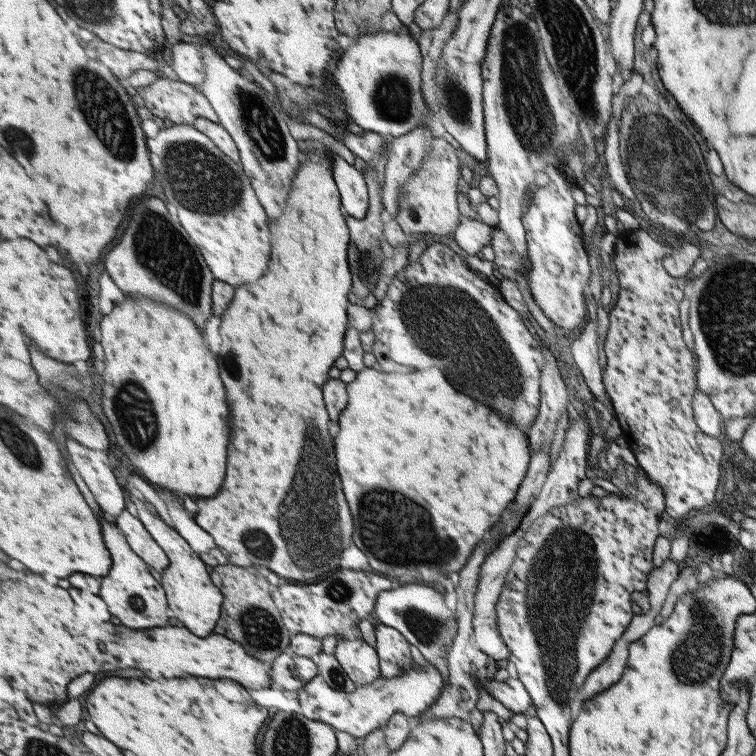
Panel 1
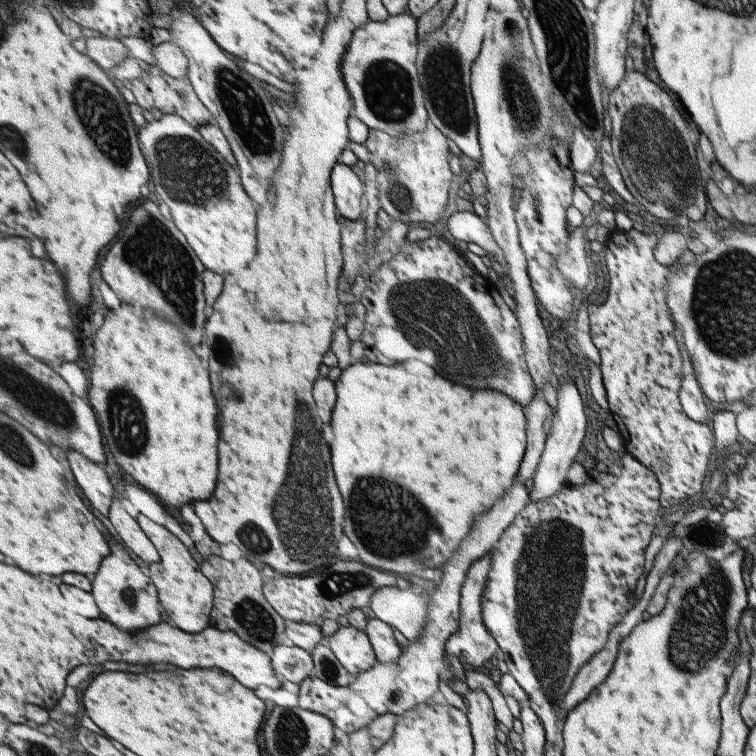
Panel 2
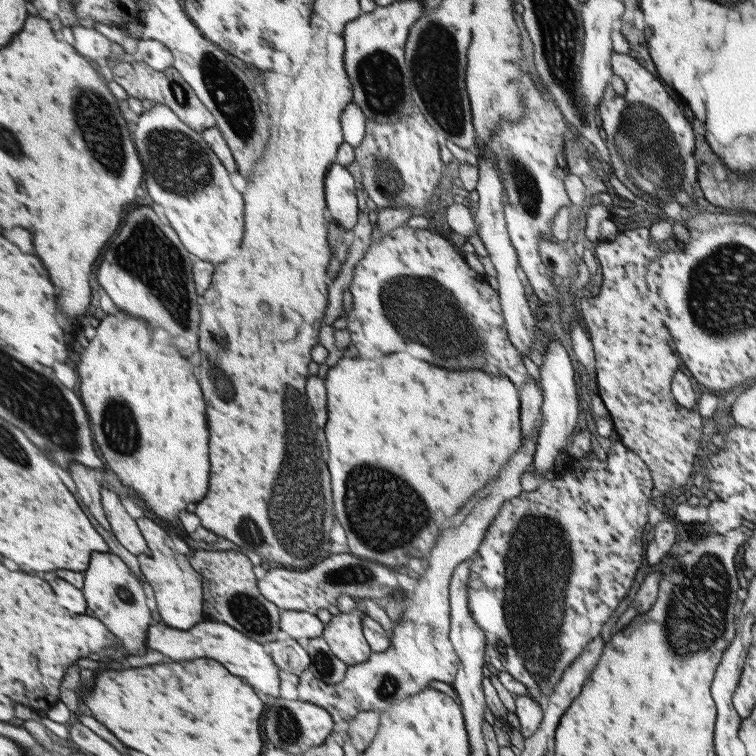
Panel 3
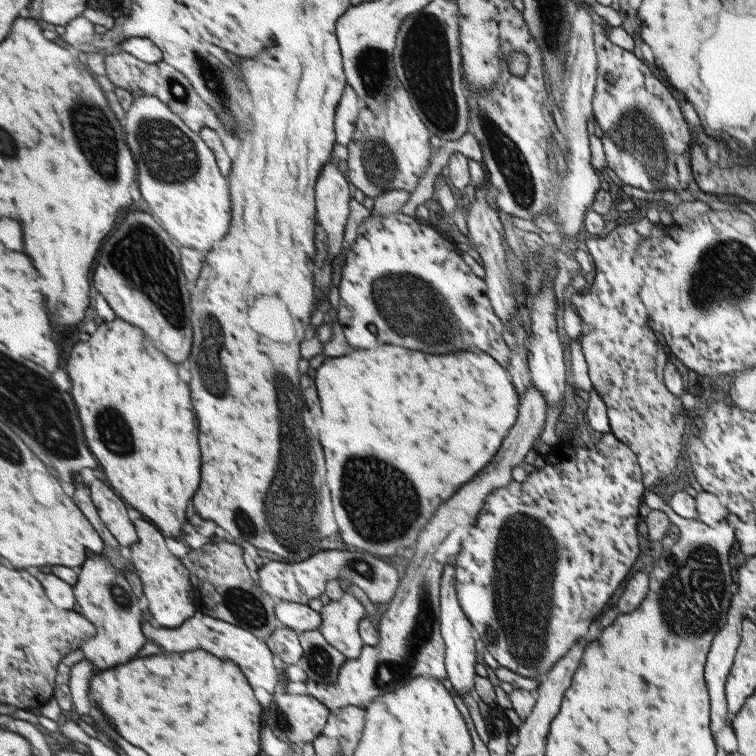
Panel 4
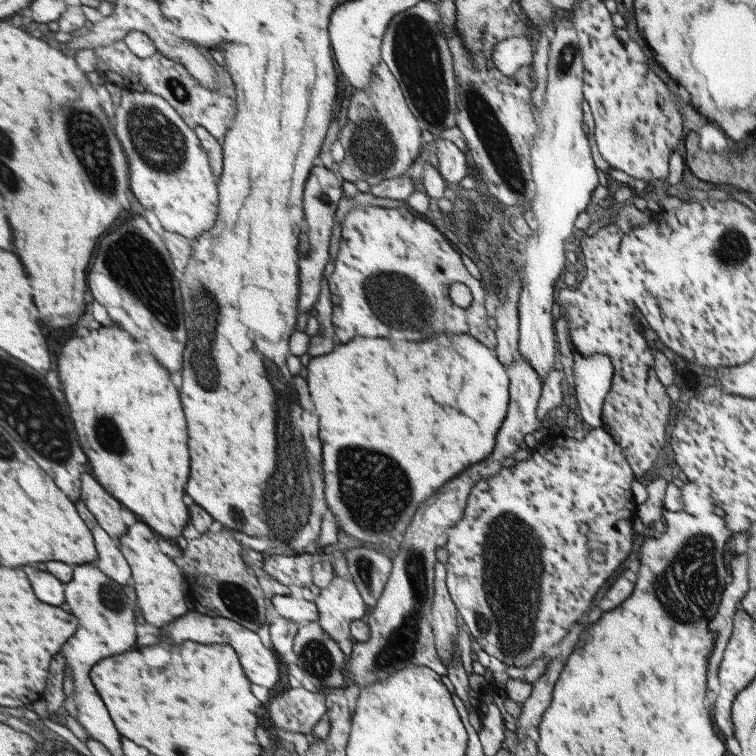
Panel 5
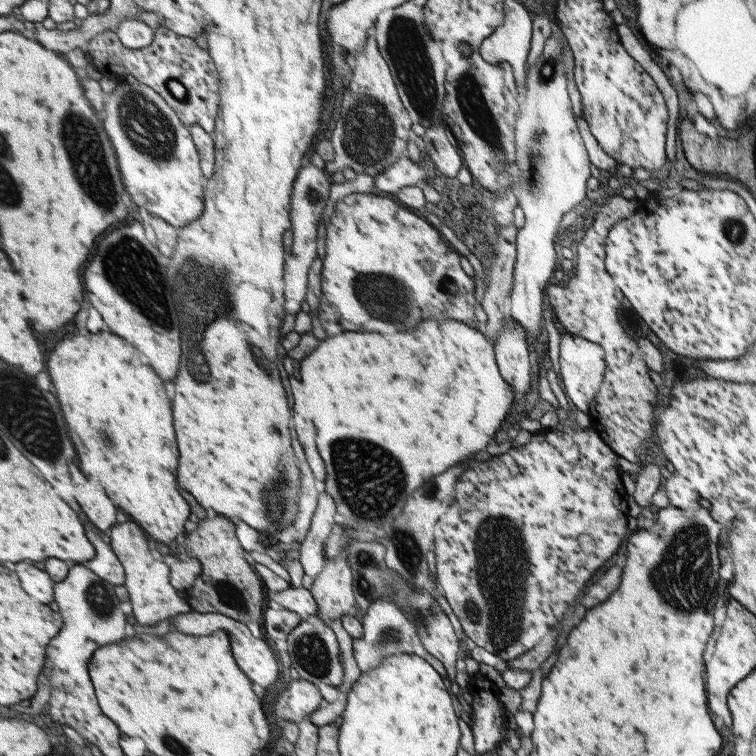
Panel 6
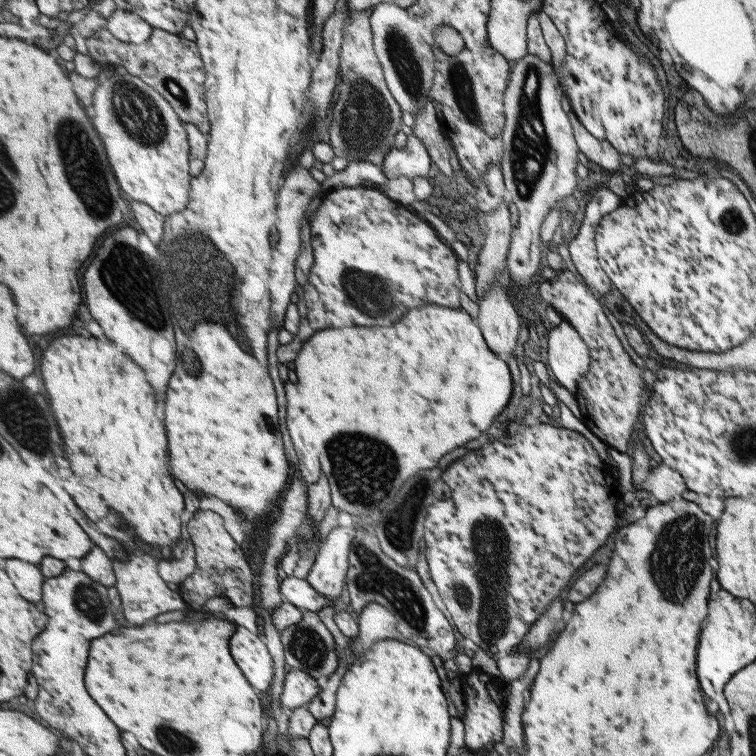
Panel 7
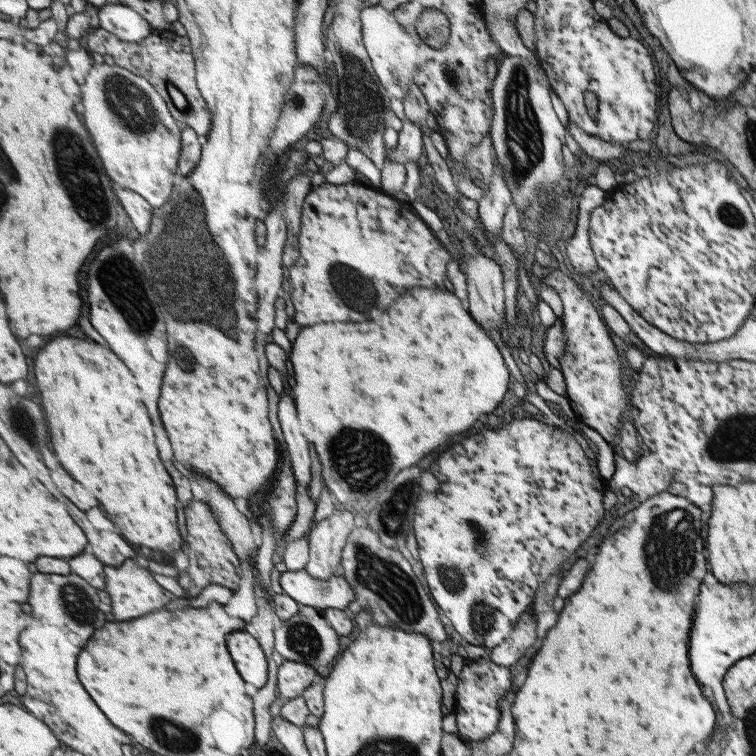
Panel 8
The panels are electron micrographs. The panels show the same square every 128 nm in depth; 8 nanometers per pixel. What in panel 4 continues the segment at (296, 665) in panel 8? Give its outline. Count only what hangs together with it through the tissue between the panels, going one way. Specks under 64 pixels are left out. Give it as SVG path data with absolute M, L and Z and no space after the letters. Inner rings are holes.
M275 693L268 712L268 726L274 735L288 745L298 748L322 733L330 712L313 696Z

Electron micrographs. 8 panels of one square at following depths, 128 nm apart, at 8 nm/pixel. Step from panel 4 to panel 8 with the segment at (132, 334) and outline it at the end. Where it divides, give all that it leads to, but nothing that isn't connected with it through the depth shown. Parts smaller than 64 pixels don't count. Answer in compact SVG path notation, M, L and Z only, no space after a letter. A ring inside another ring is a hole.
M58 338L48 344L36 362L38 386L44 396L44 408L48 410L48 422L56 454L70 474L90 488L100 500L108 516L116 522L118 532L132 544L148 546L152 550L174 554L184 544L176 522L176 492L172 477L162 466L154 442L152 422L144 404L140 402L140 390L132 372L122 364L116 352L110 348L80 338Z

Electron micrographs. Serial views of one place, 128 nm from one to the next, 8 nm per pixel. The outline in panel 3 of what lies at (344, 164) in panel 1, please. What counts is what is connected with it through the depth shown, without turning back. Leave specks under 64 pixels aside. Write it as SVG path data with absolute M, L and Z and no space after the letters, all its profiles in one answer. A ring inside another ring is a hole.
M334 164L326 174L328 217L338 226L351 230L358 222L358 196L352 174L345 166Z

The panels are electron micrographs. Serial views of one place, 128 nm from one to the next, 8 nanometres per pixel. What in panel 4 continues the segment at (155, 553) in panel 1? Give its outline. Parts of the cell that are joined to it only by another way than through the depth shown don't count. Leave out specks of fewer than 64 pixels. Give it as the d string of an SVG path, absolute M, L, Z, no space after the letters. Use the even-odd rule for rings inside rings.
M98 479L92 484L92 498L100 508L104 522L110 532L116 536L118 544L130 546L138 541L134 523L128 517L124 501L118 496L113 487Z

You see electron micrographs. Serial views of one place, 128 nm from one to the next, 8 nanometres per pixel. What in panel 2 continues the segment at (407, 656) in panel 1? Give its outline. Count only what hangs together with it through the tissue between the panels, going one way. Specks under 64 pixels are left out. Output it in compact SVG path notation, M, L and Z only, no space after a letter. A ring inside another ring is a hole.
M378 618L368 619L365 632L374 649L377 662L390 663L398 661L402 646L394 636L392 627Z

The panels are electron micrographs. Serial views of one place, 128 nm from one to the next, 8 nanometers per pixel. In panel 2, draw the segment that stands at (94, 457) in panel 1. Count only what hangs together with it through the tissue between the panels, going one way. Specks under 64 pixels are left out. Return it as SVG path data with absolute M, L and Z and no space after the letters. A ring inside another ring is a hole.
M70 450L70 464L78 476L78 482L86 490L88 498L94 502L94 506L104 514L102 518L106 520L110 516L112 503L114 503L114 484L108 476L104 465L96 460L90 460L90 457L78 450Z

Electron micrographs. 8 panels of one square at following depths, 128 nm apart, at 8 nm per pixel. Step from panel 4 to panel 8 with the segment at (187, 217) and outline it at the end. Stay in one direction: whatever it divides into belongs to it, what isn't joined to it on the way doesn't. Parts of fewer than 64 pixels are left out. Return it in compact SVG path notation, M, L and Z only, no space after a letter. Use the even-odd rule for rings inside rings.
M96 64L82 84L84 92L84 122L90 128L94 144L116 184L144 197L154 209L164 206L174 190L174 177L178 173L178 159L182 147L181 128L168 111L166 101L144 77L118 65Z

